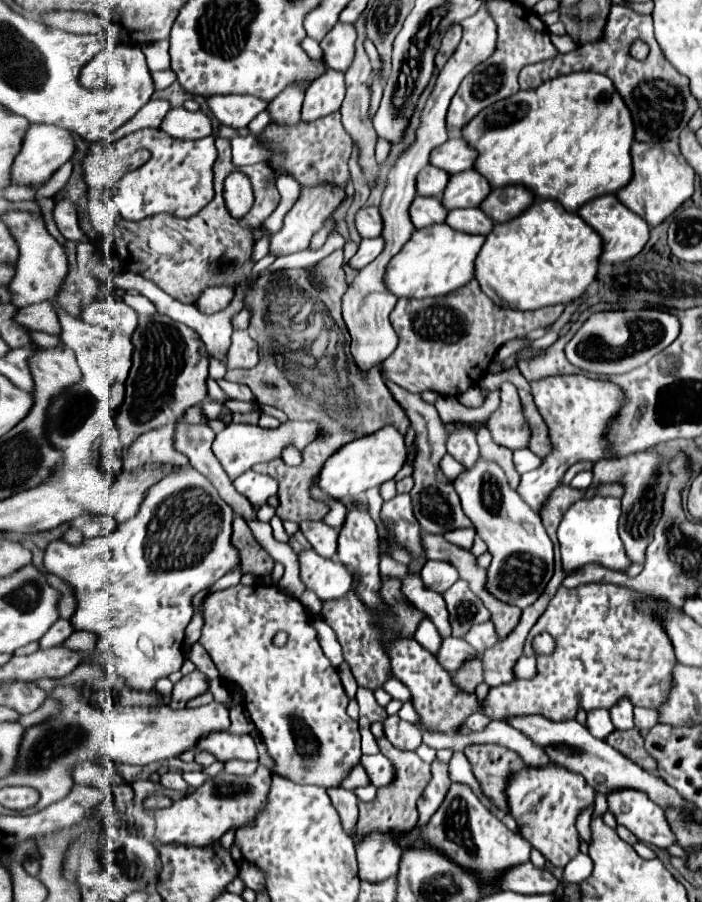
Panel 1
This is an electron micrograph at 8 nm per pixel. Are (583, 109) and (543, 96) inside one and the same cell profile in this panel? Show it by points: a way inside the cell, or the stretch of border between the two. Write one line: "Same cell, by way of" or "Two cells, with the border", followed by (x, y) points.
Same cell, by way of (566, 109)

